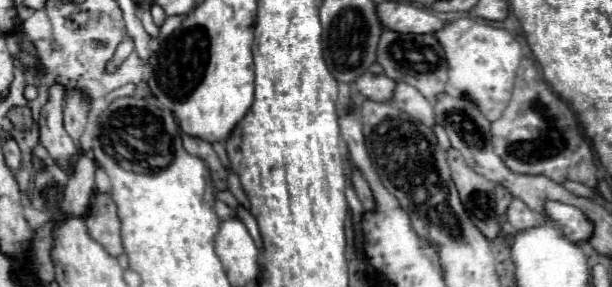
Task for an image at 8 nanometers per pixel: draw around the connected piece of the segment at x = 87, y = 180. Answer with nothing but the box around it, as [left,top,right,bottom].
[62,155,96,215]

